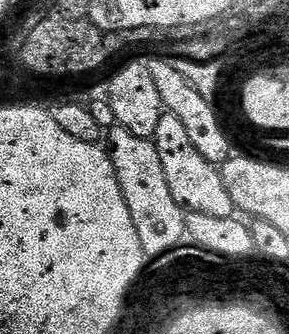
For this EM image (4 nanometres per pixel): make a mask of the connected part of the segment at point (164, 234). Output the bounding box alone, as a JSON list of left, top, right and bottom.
[108,125,187,258]

